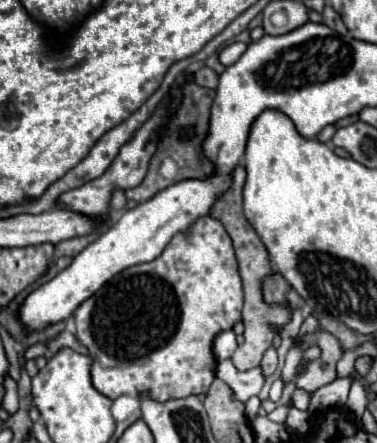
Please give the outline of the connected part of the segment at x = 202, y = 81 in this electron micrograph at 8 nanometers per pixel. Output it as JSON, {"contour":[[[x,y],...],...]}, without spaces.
{"contour":[[[203,66],[203,68],[199,68],[199,70],[195,72],[195,84],[197,84],[197,86],[215,88],[215,86],[217,86],[217,80],[219,80],[219,76],[217,76],[211,68],[207,68],[207,66]]]}

